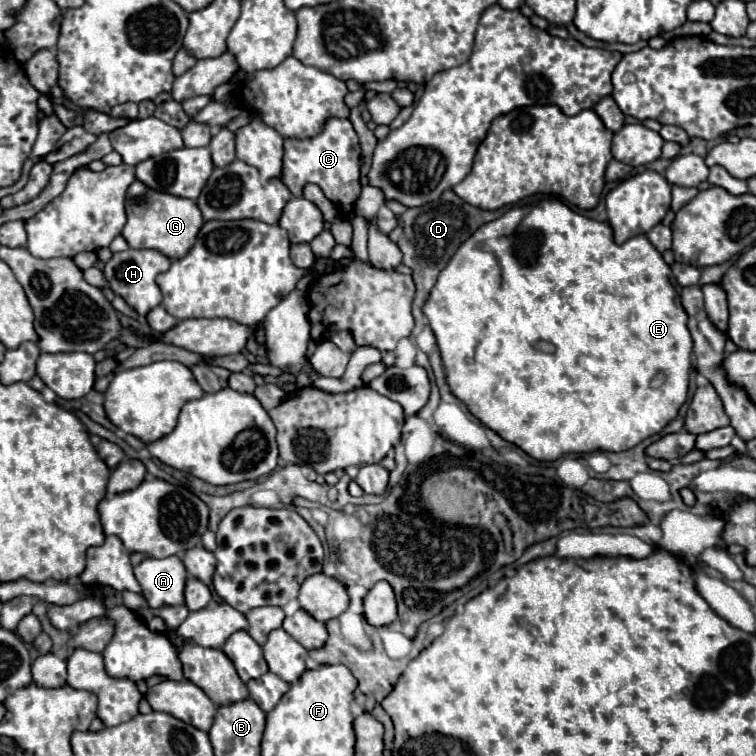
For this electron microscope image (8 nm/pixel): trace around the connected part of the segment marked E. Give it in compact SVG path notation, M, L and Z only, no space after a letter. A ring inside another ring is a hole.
M544 198L538 206L528 206L530 224L524 228L524 208L516 206L502 214L500 218L486 222L460 244L456 254L448 260L448 266L438 274L436 284L432 286L422 312L428 318L428 324L436 336L436 344L440 350L446 384L450 392L460 398L466 408L480 418L482 424L498 432L504 440L522 448L528 456L544 462L558 460L564 454L588 454L588 452L622 452L630 450L648 436L658 434L670 420L676 418L678 408L684 404L688 394L688 372L692 366L692 338L688 332L688 316L680 304L680 296L676 294L674 286L670 284L670 266L662 260L662 254L648 242L644 234L630 238L624 244L616 244L612 236L612 228L606 222L596 222L570 210L558 198ZM536 340L546 340L556 346L554 354L538 352L532 344ZM662 372L664 382L662 386L654 388L650 382L654 376Z

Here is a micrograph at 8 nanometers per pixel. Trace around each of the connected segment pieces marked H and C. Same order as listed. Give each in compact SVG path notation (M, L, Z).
M130 248L126 252L112 254L112 258L104 266L104 278L108 280L114 294L124 298L124 302L134 312L138 312L140 316L146 316L152 308L156 308L162 302L162 292L156 286L156 276L160 272L168 270L168 266L170 266L170 258L166 258L164 254L160 254L156 250L134 250L134 248Z
M332 118L326 122L322 134L308 140L284 140L284 174L282 182L292 192L292 196L302 196L302 190L308 182L318 184L328 200L342 206L338 208L340 216L350 214L354 202L360 196L360 144L352 128L352 122L346 118Z

